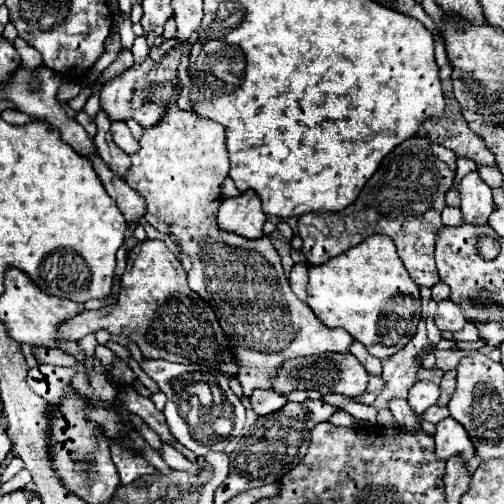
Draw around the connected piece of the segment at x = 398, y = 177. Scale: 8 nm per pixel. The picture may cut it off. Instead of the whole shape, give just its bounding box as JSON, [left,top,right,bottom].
[298,136,456,286]

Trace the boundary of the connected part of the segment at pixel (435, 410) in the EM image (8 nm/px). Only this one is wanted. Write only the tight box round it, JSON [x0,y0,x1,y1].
[422,406,448,424]

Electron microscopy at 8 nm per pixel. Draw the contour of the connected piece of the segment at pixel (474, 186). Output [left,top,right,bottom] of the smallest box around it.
[460,172,494,226]

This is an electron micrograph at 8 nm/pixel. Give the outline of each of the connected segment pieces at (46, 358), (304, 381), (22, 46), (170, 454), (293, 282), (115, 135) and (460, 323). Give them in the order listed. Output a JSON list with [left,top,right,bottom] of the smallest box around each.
[[34,348,80,368],[272,352,368,396],[14,38,42,68],[160,442,196,472],[290,264,308,302],[110,120,140,154],[436,300,466,332]]

